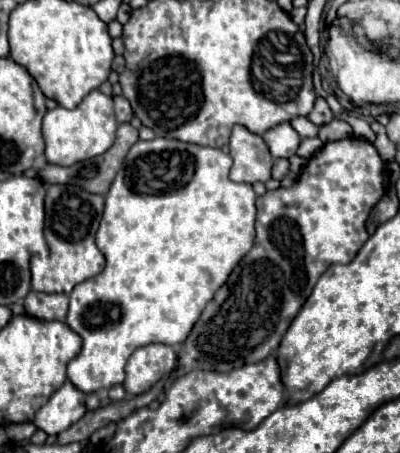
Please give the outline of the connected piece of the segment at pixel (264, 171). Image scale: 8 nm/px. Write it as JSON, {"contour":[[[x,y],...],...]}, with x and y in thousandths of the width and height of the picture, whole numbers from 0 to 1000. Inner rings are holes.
{"contour":[[[593,274],[583,278],[573,327],[583,349],[573,393],[583,402],[638,406],[638,402],[668,402],[678,393],[683,344],[648,296],[633,296]]]}

